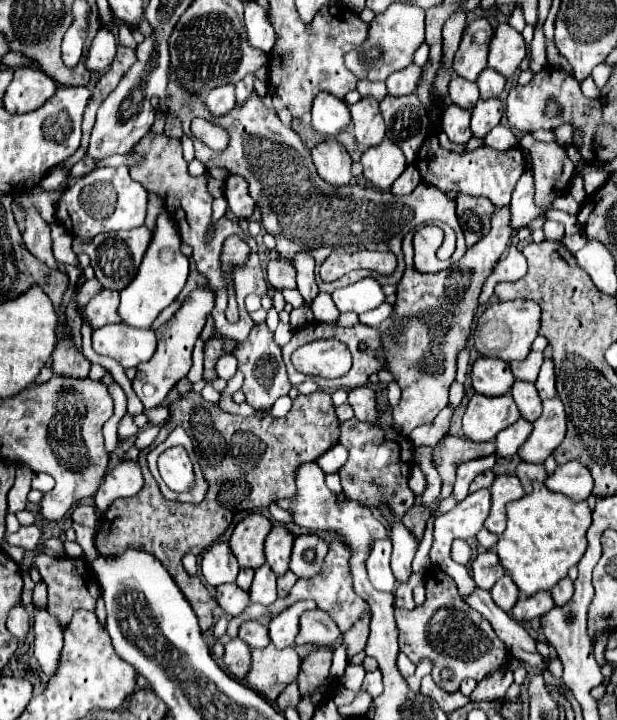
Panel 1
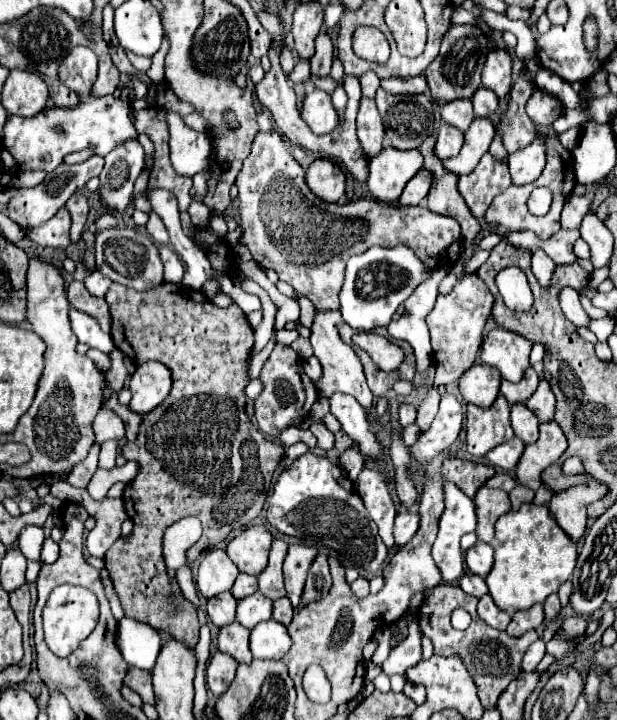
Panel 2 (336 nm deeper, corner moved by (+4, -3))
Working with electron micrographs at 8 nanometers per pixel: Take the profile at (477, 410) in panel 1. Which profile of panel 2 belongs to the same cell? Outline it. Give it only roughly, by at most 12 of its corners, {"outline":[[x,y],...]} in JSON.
{"outline":[[510,403],[468,405],[468,451],[486,455],[510,441]]}

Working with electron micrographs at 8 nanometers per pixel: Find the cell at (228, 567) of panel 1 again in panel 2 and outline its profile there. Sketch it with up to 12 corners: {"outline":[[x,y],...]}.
{"outline":[[224,549],[206,553],[198,569],[200,595],[230,591],[238,567]]}

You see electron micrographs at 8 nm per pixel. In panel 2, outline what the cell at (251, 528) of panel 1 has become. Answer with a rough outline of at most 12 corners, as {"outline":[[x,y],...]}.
{"outline":[[264,525],[246,529],[226,547],[242,573],[268,565],[272,535]]}

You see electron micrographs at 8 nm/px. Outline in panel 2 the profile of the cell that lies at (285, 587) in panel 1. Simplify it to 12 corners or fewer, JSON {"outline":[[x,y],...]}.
{"outline":[[288,597],[274,601],[274,619],[290,625],[294,607]]}

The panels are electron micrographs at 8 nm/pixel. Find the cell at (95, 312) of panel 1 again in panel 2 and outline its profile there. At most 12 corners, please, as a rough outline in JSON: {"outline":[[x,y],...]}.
{"outline":[[92,271],[84,285],[94,297],[104,297],[110,279]]}

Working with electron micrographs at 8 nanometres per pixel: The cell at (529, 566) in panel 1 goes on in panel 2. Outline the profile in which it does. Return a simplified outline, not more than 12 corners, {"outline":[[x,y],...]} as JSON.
{"outline":[[546,505],[496,521],[486,585],[514,615],[572,577],[576,545]]}

